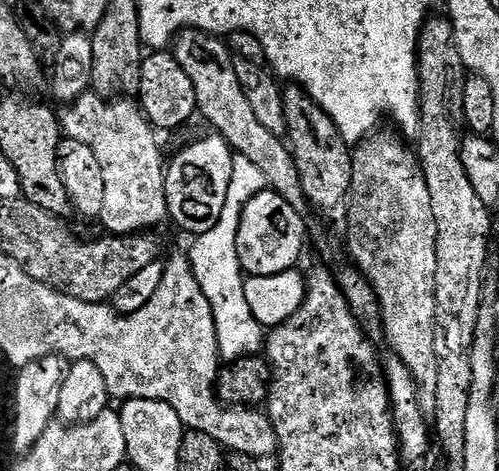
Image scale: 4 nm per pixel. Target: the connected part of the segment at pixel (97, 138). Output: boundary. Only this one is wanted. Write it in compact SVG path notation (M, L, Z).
M93 92L81 94L76 101L69 103L65 107L66 111L61 111L60 121L62 124L62 132L65 137L72 140L80 140L84 144L88 144L88 148L92 148L92 152L96 152L96 160L100 160L100 168L104 168L104 208L102 209L102 216L100 219L101 225L107 226L111 235L117 236L120 234L136 234L139 232L150 232L158 226L162 221L167 221L168 211L166 209L166 170L164 169L164 162L162 166L162 150L158 147L159 135L156 133L150 121L147 120L146 115L142 113L139 103L131 100L126 96L115 97L113 100L109 98L102 98L100 95Z

